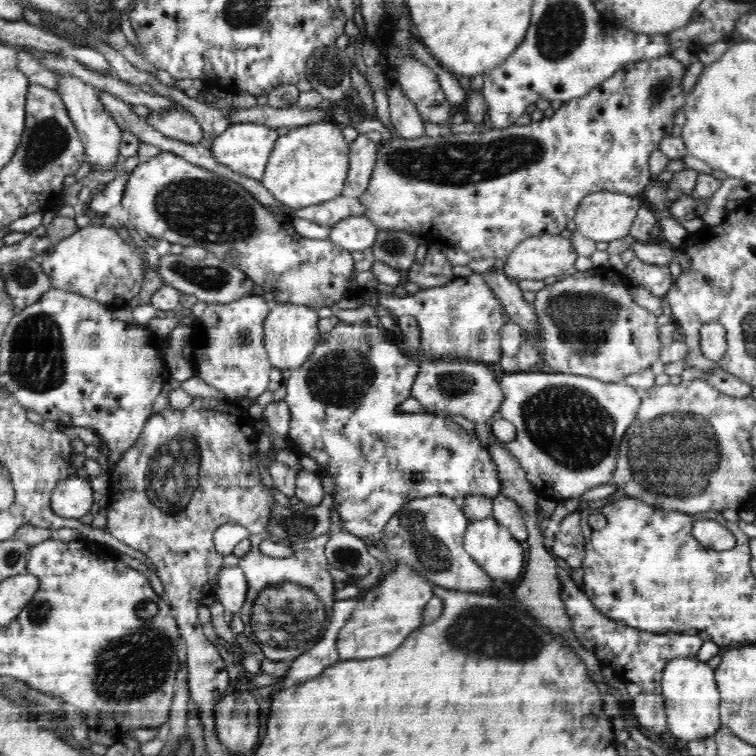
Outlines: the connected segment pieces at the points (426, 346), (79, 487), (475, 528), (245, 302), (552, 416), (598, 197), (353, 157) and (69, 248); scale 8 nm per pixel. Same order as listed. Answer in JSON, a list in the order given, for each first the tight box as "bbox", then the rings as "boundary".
[{"bbox":[378,274,504,364],"boundary":[[[472,274],[467,278],[446,278],[436,287],[422,289],[414,295],[397,292],[378,293],[382,308],[397,316],[414,316],[420,327],[419,350],[426,359],[437,360],[438,356],[464,357],[484,364],[498,364],[502,354],[501,326],[504,326],[504,306],[487,286],[483,274]]]},{"bbox":[51,475,95,519],"boundary":[[[80,475],[60,480],[51,494],[51,510],[65,519],[79,519],[91,510],[95,502],[89,478]]]},{"bbox":[463,517,524,580],"boundary":[[[493,517],[468,523],[463,536],[463,547],[472,556],[472,559],[480,565],[481,570],[488,574],[489,580],[514,580],[522,574],[524,568],[524,550],[520,546],[521,541],[506,528],[500,526]]]},{"bbox":[188,296,276,401],"boundary":[[[244,296],[227,304],[210,304],[203,315],[194,321],[188,361],[194,376],[224,392],[234,401],[238,398],[256,399],[266,392],[272,364],[265,349],[263,324],[276,302],[270,304],[261,296]]]},{"bbox":[488,371,643,503],"boundary":[[[518,371],[515,373],[505,373],[501,387],[504,395],[506,395],[506,400],[504,400],[504,404],[492,416],[492,419],[488,420],[488,425],[494,424],[494,421],[498,419],[508,420],[508,422],[512,422],[516,426],[517,433],[516,438],[512,442],[497,442],[494,438],[492,438],[492,441],[504,447],[506,451],[510,451],[520,461],[521,467],[526,472],[527,481],[533,485],[539,497],[551,499],[558,503],[559,501],[564,502],[569,498],[580,496],[586,490],[590,490],[591,487],[608,484],[608,482],[610,483],[613,480],[621,440],[626,434],[628,427],[634,423],[636,413],[639,411],[639,406],[642,403],[643,393],[641,390],[628,386],[625,382],[605,383],[597,379],[592,379],[591,377],[574,376],[574,374]]]},{"bbox":[575,191,645,243],"boundary":[[[600,191],[585,196],[575,212],[576,231],[596,243],[611,242],[626,237],[631,232],[638,209],[645,204],[642,197],[626,196],[620,192]]]},{"bbox":[342,133,379,198],"boundary":[[[360,133],[349,144],[349,167],[342,195],[358,198],[368,188],[379,147],[366,133]]]},{"bbox":[38,224,150,311],"boundary":[[[106,224],[88,225],[52,245],[38,259],[53,288],[80,294],[115,311],[137,298],[145,277],[148,249],[150,248],[140,244],[132,246],[130,241],[122,239],[114,229],[107,228]]]}]

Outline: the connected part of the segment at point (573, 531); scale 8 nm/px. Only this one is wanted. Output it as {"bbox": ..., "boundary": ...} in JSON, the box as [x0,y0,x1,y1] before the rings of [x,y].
{"bbox":[551,510,585,570],"boundary":[[[579,510],[565,516],[560,523],[559,531],[554,534],[551,542],[552,551],[563,558],[568,566],[578,570],[584,562],[585,544],[580,526],[581,514]]]}

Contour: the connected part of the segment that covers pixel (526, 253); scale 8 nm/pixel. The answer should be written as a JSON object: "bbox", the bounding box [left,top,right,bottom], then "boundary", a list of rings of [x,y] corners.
{"bbox":[504,235,578,280],"boundary":[[[560,235],[532,236],[514,248],[504,273],[516,280],[542,280],[573,271],[578,255],[568,238]]]}

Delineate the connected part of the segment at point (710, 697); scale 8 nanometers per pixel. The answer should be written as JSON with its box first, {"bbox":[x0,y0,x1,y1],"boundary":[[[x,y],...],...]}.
{"bbox":[661,658,720,743],"boundary":[[[676,658],[668,663],[661,680],[669,735],[674,741],[694,743],[714,739],[720,730],[720,695],[715,670],[697,658]]]}

